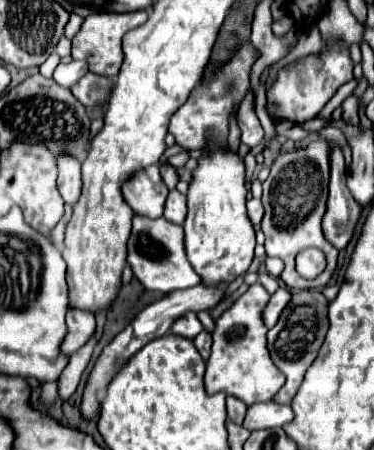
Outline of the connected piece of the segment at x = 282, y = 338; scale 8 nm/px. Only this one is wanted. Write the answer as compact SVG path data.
M300 290L300 292L292 292L292 294L294 296L292 296L290 304L284 308L278 324L268 330L268 350L270 350L272 362L286 376L284 386L272 398L272 402L276 402L276 404L288 404L294 398L294 394L300 388L306 370L314 362L314 358L324 342L326 330L328 330L328 304L330 302L324 298L324 294L320 290Z

